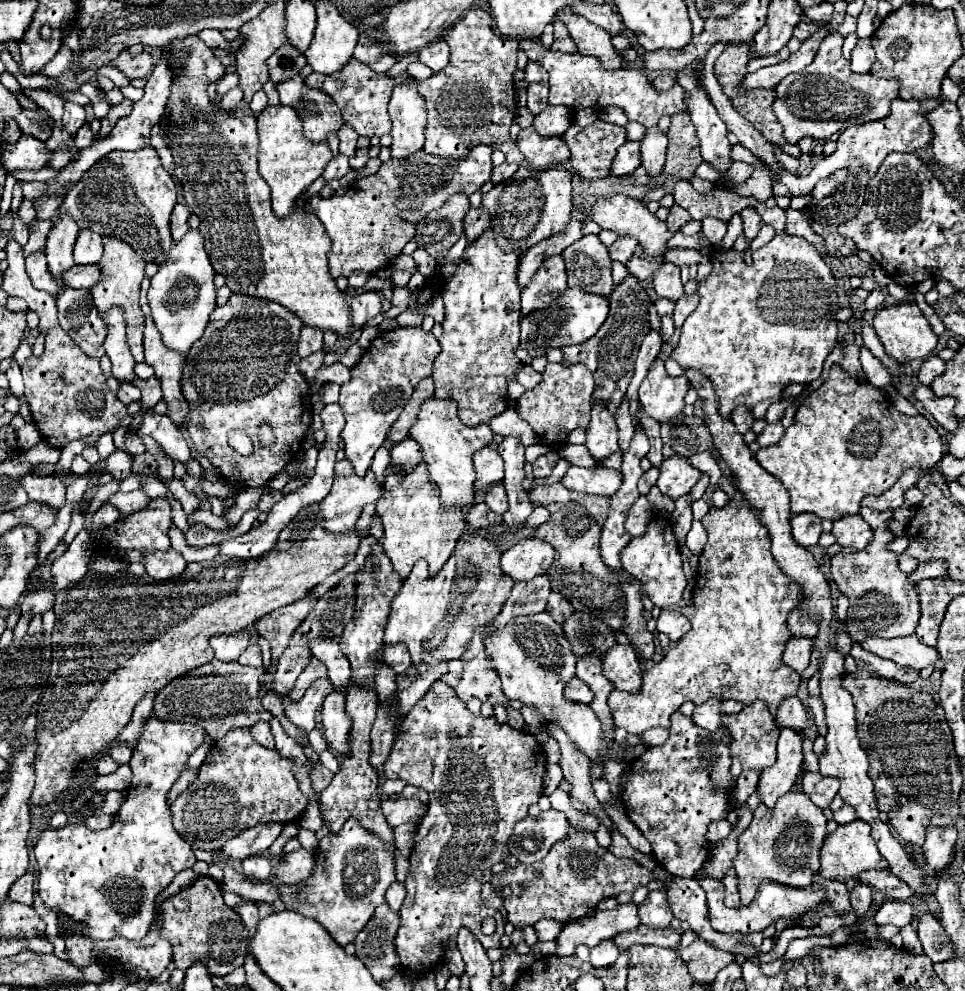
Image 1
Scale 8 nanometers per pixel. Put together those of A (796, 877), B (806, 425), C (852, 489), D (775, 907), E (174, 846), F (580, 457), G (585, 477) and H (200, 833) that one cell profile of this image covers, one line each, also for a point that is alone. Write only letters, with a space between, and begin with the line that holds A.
A
B C
D
E
F
G
H

